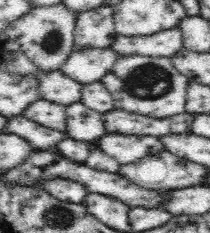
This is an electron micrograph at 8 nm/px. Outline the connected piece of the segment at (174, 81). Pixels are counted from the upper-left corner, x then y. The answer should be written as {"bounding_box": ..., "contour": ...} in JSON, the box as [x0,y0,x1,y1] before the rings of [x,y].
{"bounding_box":[100,55,190,118],"contour":[[[132,55],[119,57],[112,70],[109,70],[100,82],[116,98],[116,108],[144,114],[150,118],[168,118],[184,112],[190,80],[176,70],[170,57]]]}

